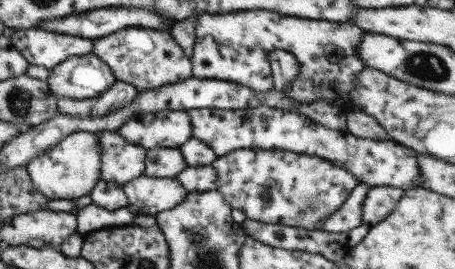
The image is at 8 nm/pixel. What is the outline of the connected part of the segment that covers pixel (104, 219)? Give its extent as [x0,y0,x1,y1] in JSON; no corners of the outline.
[75,203,134,236]

